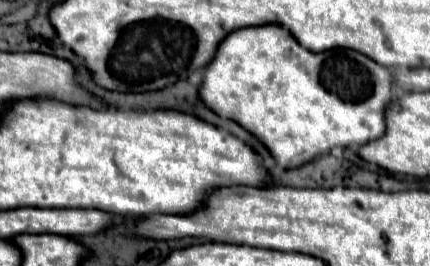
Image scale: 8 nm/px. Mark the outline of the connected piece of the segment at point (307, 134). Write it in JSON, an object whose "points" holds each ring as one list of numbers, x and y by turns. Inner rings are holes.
{"points":[[281,24,249,26,231,32,217,50,217,56,205,68,201,98,219,116,239,122,253,132,275,156,283,168,297,168,335,146,363,146,385,134,385,108,395,100,395,78,385,70,351,70,339,64,339,54,311,52,301,48,295,36]]}

